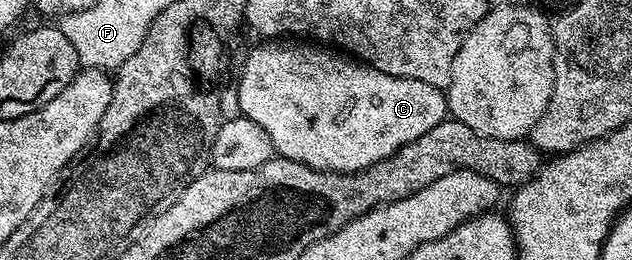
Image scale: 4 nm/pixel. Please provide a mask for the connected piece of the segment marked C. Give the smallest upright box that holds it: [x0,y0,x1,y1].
[238,39,448,173]

